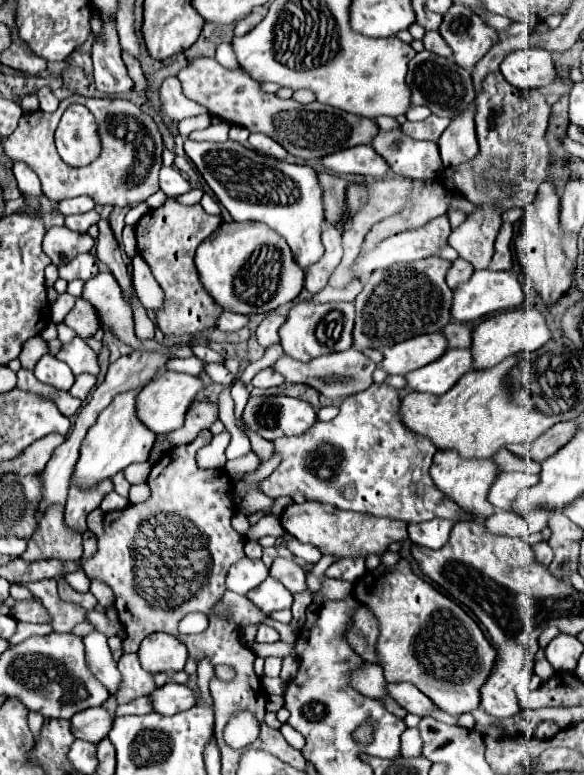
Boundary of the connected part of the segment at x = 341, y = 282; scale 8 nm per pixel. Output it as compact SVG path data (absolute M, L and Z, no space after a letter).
M386 177L386 179L378 179L374 185L366 185L368 193L370 193L370 199L366 201L366 205L356 213L350 229L346 230L342 234L343 245L343 257L336 268L334 273L329 279L329 285L332 287L346 287L353 279L351 274L351 266L354 263L358 251L360 251L360 245L364 241L364 235L370 231L370 227L378 221L382 221L384 217L388 215L394 215L398 211L402 211L404 207L408 207L408 195L410 195L410 187L412 187L412 181L410 179L402 179L402 177Z

